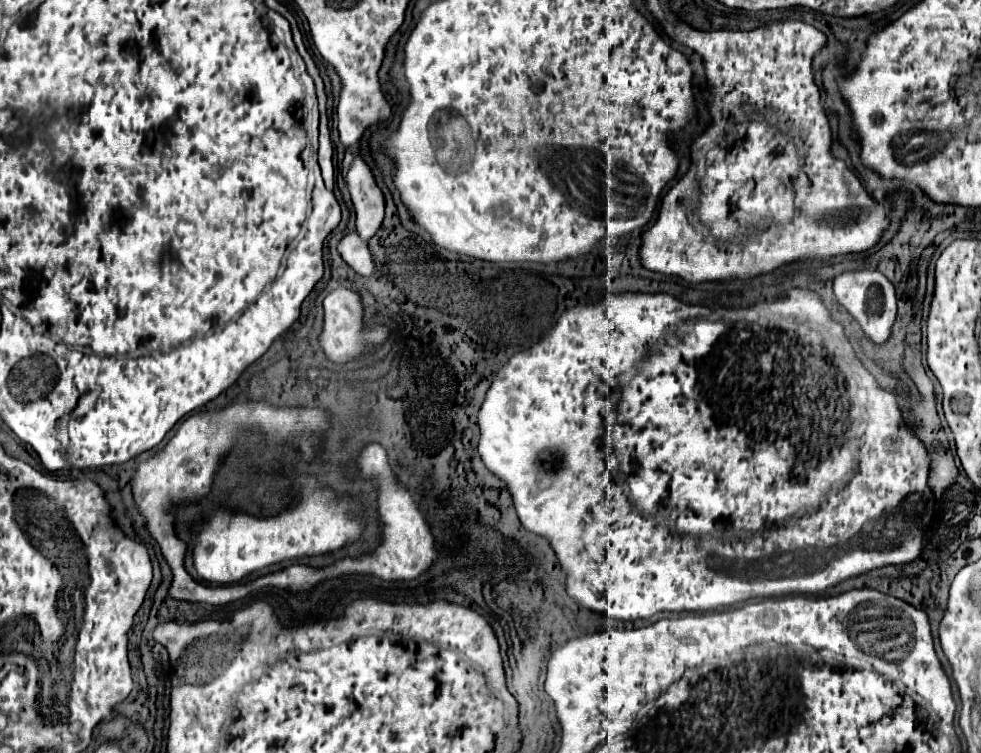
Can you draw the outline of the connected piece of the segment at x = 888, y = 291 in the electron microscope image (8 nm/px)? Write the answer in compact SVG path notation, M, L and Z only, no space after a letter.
M850 271L834 279L834 295L838 303L860 323L864 335L874 345L884 345L896 321L896 293L894 285L880 271Z

